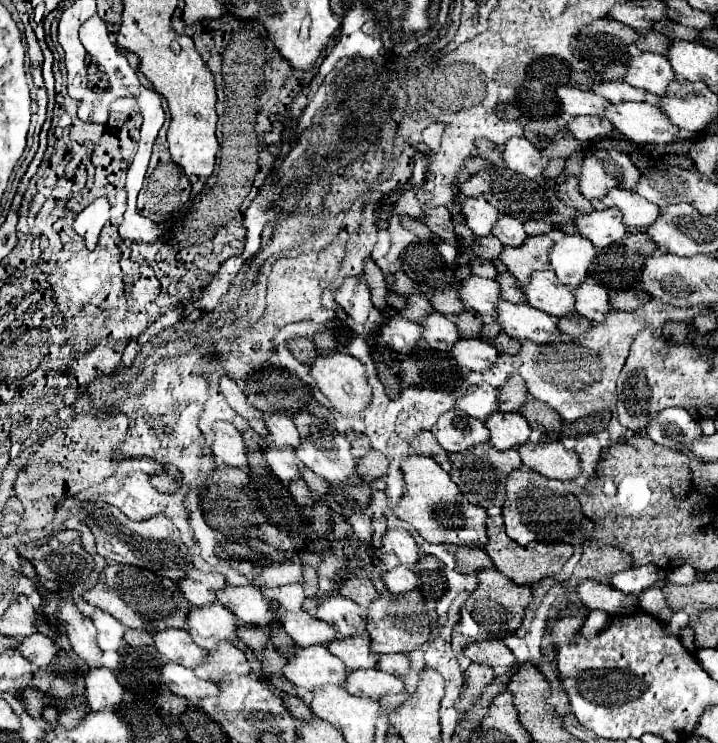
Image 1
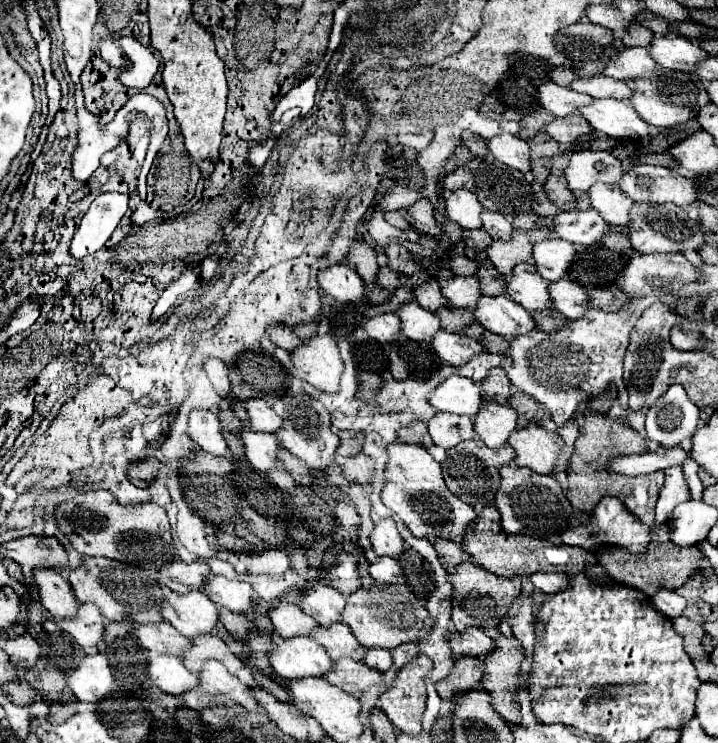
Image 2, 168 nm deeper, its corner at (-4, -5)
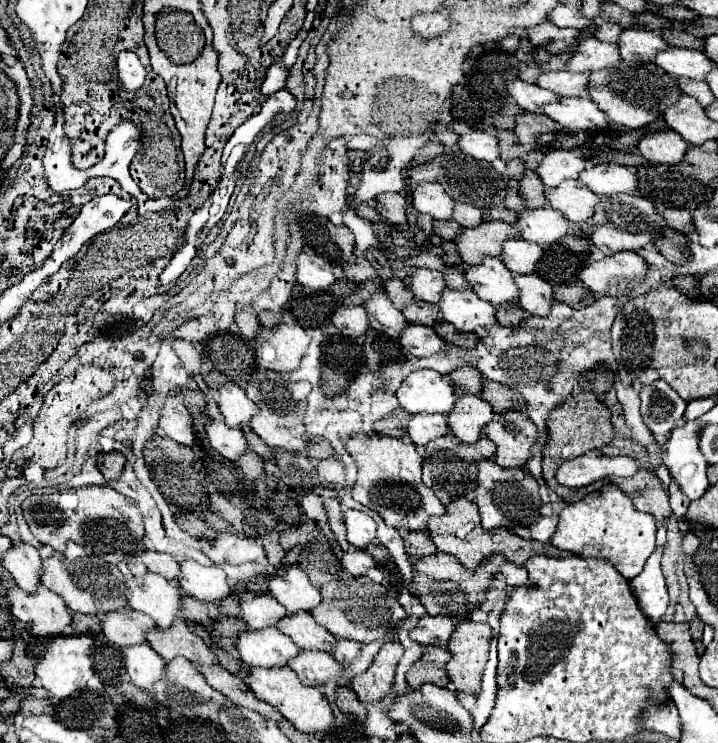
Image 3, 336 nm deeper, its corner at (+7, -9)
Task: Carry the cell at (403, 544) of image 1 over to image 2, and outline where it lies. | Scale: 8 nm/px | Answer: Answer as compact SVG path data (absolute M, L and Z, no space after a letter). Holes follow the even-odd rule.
M382 519L374 523L374 529L370 533L370 543L376 555L398 557L404 551L404 539L396 531L396 525L392 519Z

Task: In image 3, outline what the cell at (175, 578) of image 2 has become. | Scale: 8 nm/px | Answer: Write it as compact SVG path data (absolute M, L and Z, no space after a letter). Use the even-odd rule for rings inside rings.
M145 551L145 553L141 555L141 563L143 563L151 573L163 575L165 579L177 579L177 575L181 573L179 563L177 563L171 555L165 555L165 553Z

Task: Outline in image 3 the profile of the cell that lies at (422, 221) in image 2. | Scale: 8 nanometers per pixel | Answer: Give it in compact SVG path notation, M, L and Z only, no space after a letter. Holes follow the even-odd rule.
M383 193L377 197L375 209L379 215L396 227L405 227L407 223L407 199L399 193Z

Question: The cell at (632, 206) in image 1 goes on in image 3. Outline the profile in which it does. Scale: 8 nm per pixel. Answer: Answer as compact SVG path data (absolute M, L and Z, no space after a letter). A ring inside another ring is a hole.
M569 179L555 189L547 189L545 197L553 209L559 209L573 223L589 221L599 203L599 195L575 179Z

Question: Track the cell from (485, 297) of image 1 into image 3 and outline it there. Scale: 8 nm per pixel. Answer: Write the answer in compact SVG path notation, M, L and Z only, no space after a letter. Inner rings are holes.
M417 269L411 275L411 291L415 293L417 299L429 301L429 303L439 303L441 295L447 291L445 275L441 271L431 271L431 269Z

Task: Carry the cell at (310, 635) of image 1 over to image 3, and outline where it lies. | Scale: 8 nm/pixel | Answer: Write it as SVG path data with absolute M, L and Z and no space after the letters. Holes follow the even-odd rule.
M257 595L241 601L241 619L249 625L251 631L261 631L265 627L273 627L279 619L285 619L287 609L273 599L273 595Z

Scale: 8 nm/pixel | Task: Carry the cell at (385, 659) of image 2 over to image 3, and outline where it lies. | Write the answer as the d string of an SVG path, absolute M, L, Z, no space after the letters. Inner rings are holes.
M339 639L337 645L333 647L333 657L339 661L339 663L347 663L347 661L353 661L361 655L361 649L359 649L359 643L355 641L347 641L347 639Z

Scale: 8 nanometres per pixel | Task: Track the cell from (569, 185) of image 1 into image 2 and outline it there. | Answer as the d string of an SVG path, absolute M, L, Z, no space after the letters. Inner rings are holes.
M550 175L544 183L544 191L548 195L548 199L562 211L572 211L576 207L576 197L572 195L572 191L568 191L568 185L564 183L564 177L560 175Z

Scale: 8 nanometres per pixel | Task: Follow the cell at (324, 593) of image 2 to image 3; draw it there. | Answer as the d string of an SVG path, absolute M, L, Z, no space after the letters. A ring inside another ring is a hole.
M283 567L269 577L269 591L289 611L311 611L321 603L321 591L311 585L301 567Z

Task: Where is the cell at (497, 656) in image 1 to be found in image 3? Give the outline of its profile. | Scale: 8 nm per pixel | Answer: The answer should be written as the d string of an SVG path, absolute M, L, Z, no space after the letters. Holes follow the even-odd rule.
M427 615L411 631L411 639L421 643L423 647L429 647L429 645L447 647L453 631L455 631L455 625L449 617L443 617L443 615L431 617L431 615Z

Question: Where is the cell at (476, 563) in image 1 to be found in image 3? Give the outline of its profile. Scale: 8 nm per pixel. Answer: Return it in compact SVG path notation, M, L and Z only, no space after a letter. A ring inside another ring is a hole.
M409 531L409 533L401 533L405 539L405 549L407 555L413 559L421 559L425 555L435 555L437 549L433 547L433 541L429 539L427 531Z

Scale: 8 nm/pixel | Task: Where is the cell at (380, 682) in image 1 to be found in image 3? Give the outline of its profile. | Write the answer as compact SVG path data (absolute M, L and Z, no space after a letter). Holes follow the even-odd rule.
M301 651L289 667L299 675L301 683L305 685L325 685L333 677L343 675L343 665L333 659L333 655L323 651Z

